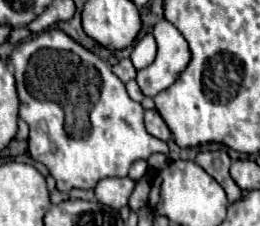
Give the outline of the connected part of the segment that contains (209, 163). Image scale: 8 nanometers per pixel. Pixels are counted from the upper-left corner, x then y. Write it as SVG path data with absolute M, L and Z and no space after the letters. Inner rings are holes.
M220 149L220 151L200 151L200 153L194 157L194 161L196 161L208 175L212 175L212 177L224 187L230 203L236 201L236 199L240 199L242 191L238 189L238 185L232 181L230 173L228 173L230 157L228 157L226 151L222 151L222 149Z

